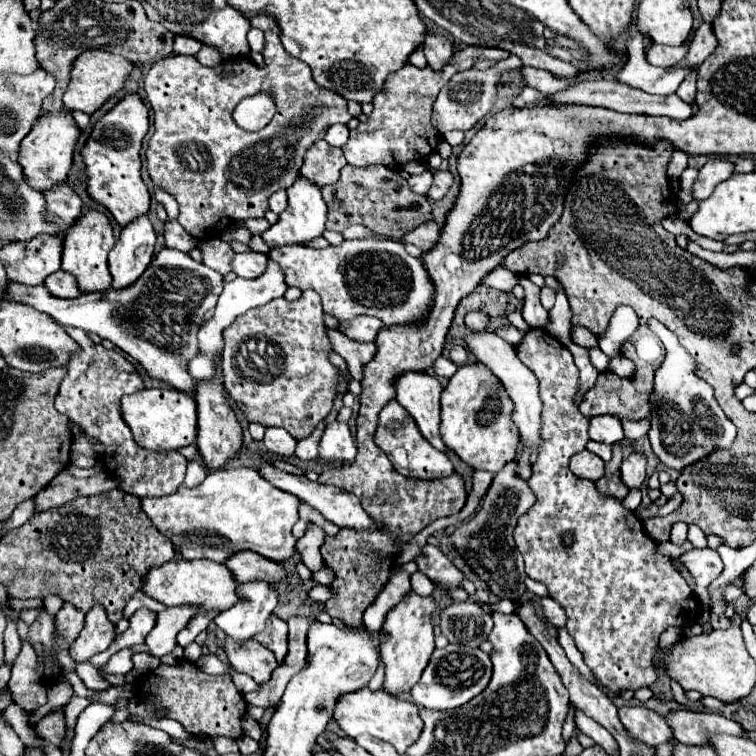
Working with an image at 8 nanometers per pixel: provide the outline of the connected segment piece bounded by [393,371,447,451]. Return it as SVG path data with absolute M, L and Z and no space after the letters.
M407 371L405 375L397 375L393 387L397 391L397 401L415 417L423 437L435 449L447 451L439 435L439 397L443 389L437 377L425 371Z

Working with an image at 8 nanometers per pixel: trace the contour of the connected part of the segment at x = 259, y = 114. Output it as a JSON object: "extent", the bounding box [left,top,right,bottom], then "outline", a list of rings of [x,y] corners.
{"extent":[233,93,275,131],"outline":[[[265,93],[243,99],[233,111],[235,123],[243,127],[245,131],[263,129],[271,121],[273,115],[275,115],[275,103],[271,95],[265,95]]]}

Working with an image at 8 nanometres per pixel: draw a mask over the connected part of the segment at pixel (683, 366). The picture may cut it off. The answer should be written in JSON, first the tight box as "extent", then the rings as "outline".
{"extent":[649,319,737,471],"outline":[[[649,319],[649,329],[663,341],[667,349],[667,357],[655,373],[649,441],[655,455],[667,469],[683,471],[685,467],[711,455],[715,449],[731,447],[737,431],[715,401],[713,389],[695,375],[693,359],[679,345],[677,337],[669,329],[665,329],[665,325],[657,319]]]}

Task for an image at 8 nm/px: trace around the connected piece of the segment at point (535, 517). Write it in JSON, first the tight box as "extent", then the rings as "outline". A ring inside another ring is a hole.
{"extent":[515,329,699,691],"outline":[[[531,329],[523,341],[515,347],[517,357],[539,379],[539,395],[543,401],[541,411],[541,451],[529,477],[537,503],[519,517],[515,527],[515,545],[525,559],[525,573],[543,583],[549,589],[549,597],[557,601],[567,613],[565,629],[573,637],[577,649],[583,653],[585,663],[591,667],[599,683],[611,691],[651,687],[657,683],[659,669],[655,657],[659,653],[659,637],[669,627],[685,627],[699,619],[699,603],[693,597],[693,589],[677,569],[673,557],[661,555],[657,543],[645,535],[643,521],[629,511],[623,501],[609,495],[599,495],[597,487],[589,479],[581,479],[569,471],[570,458],[585,449],[589,419],[573,405],[573,397],[579,385],[579,371],[573,363],[573,355],[543,329]],[[571,533],[573,543],[565,547],[563,535]]]}

